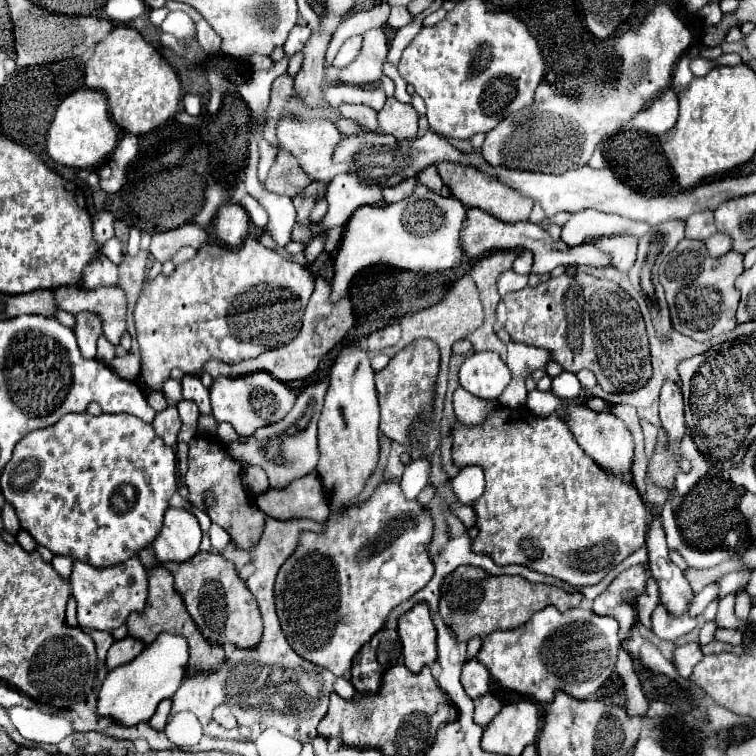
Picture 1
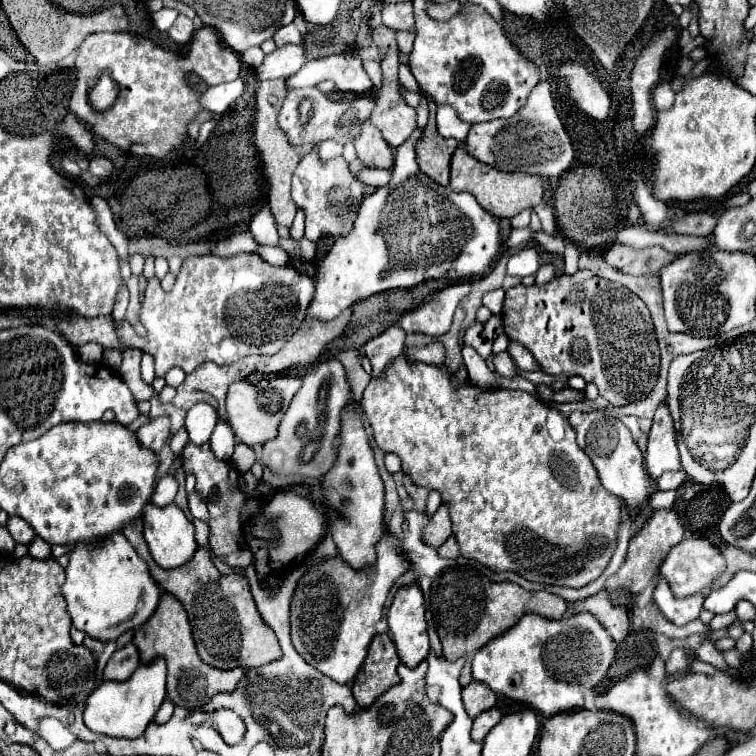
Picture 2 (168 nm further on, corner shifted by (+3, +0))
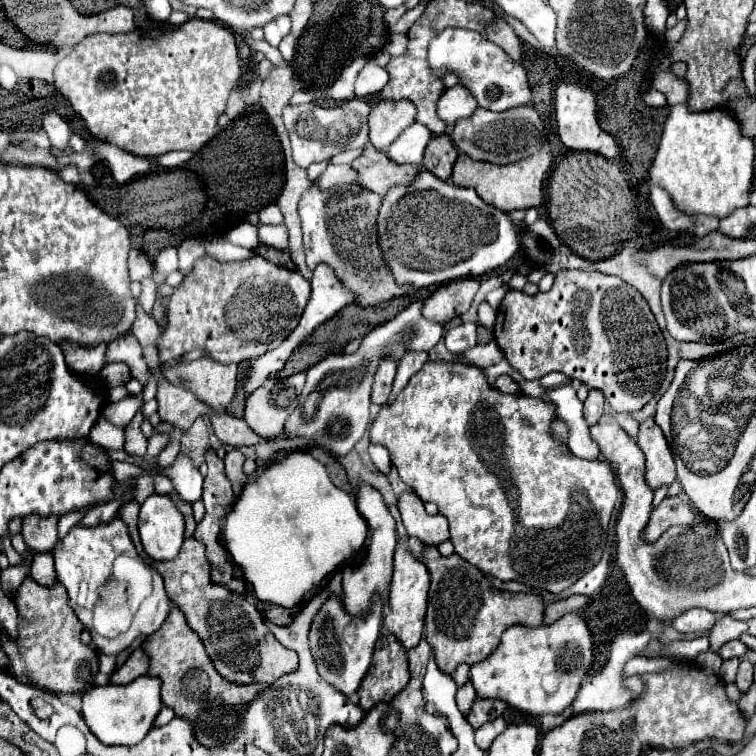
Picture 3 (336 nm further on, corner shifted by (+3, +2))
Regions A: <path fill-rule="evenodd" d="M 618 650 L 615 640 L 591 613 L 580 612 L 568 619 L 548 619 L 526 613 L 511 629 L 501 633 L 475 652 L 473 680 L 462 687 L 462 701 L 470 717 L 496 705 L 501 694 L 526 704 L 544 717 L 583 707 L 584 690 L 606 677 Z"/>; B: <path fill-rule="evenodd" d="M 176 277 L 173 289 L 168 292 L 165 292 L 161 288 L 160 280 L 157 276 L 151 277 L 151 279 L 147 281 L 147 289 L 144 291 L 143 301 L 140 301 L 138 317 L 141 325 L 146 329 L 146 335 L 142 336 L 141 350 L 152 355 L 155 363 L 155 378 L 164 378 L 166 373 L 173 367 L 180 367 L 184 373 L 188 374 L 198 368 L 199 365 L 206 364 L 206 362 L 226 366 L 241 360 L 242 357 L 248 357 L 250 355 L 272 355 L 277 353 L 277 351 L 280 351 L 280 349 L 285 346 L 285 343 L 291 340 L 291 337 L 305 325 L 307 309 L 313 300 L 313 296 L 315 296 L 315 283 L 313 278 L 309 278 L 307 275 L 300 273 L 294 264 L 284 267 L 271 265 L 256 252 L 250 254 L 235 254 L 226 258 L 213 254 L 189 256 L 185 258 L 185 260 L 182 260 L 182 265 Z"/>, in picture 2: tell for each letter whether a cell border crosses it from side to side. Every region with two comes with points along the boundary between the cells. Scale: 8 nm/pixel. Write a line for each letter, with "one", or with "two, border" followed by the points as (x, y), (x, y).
A: two, border (473, 678), (486, 683), (499, 694)
B: one

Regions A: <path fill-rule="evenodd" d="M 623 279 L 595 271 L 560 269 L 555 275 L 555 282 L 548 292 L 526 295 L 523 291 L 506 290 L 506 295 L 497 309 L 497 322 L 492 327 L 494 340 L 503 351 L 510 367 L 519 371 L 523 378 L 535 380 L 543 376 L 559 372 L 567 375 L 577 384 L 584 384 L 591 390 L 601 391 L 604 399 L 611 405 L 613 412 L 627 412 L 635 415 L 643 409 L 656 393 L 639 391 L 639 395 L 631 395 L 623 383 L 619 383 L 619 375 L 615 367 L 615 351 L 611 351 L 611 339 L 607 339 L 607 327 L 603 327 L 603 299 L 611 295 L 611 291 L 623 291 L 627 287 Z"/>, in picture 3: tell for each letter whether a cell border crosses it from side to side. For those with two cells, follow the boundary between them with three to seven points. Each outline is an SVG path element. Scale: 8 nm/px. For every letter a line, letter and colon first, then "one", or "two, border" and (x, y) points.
A: one

